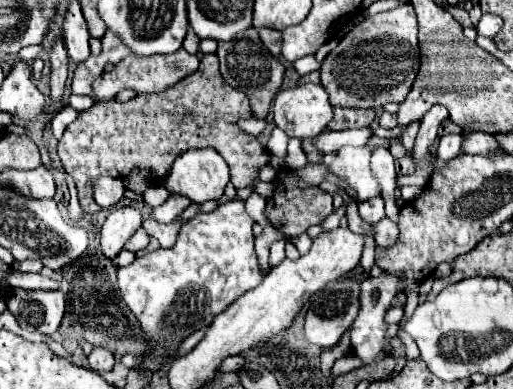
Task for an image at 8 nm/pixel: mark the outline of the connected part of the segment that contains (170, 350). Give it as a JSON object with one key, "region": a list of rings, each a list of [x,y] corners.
{"region":[[[225,201],[215,211],[197,215],[191,221],[187,221],[177,237],[177,243],[171,249],[157,249],[153,253],[147,253],[143,257],[137,257],[131,265],[119,267],[117,279],[119,279],[119,291],[131,313],[137,317],[141,331],[143,331],[143,343],[149,347],[145,349],[141,361],[137,361],[137,367],[141,371],[161,371],[169,367],[169,361],[177,357],[179,347],[185,337],[191,333],[207,327],[213,323],[215,315],[223,313],[233,301],[237,301],[243,293],[249,289],[255,289],[263,281],[263,271],[255,253],[255,237],[251,233],[253,219],[245,211],[243,201]]]}

